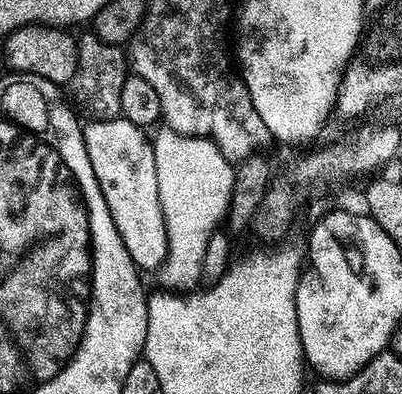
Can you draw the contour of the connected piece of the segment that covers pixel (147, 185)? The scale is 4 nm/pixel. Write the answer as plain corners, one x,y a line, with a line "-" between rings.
124,117
89,121
84,124
83,130
87,157
91,157
91,169
95,169
95,181
99,181
99,189
107,201
111,221
115,221
115,229
119,229
121,246
127,249
130,263
142,272
156,272
165,264
169,245
165,217
159,203
159,177
155,177
155,153
150,136

